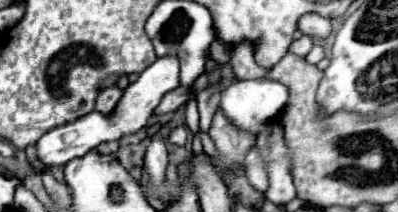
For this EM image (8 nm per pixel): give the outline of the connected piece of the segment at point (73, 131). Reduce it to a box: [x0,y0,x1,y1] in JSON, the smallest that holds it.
[36,57,180,169]

